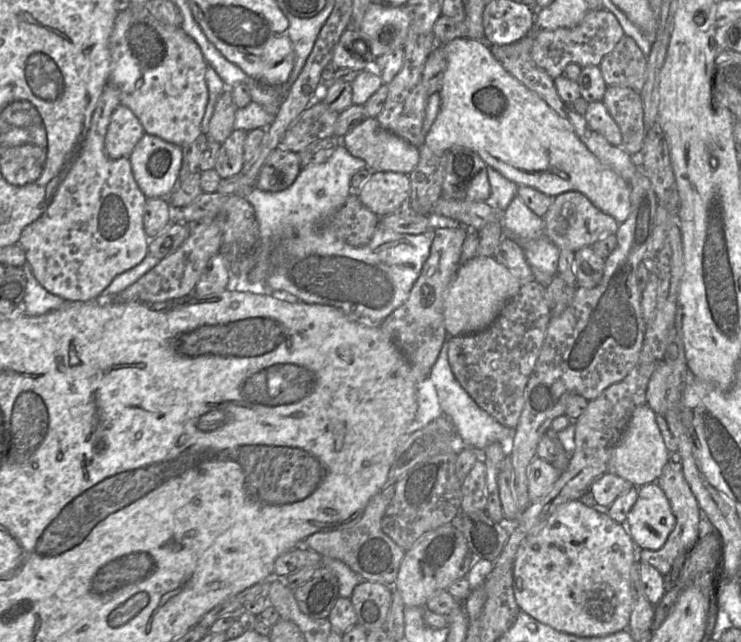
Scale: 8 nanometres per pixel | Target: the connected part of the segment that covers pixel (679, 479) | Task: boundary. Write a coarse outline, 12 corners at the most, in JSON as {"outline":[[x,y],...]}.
{"outline":[[677,453],[656,483],[676,520],[659,550],[638,549],[663,576],[699,538],[701,509]]}

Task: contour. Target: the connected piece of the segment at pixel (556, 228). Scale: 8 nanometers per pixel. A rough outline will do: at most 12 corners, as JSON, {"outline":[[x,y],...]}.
{"outline":[[581,192],[557,195],[545,233],[573,252],[616,234],[619,223]]}

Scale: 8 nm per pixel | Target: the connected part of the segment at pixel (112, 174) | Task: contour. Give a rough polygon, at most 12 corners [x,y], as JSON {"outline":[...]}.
{"outline":[[109,82],[79,156],[18,241],[39,284],[98,298],[148,254],[147,198],[104,147]]}

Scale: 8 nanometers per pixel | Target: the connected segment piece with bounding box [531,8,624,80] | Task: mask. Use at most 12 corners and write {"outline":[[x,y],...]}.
{"outline":[[605,8],[537,30],[531,57],[554,80],[599,66],[624,31]]}

